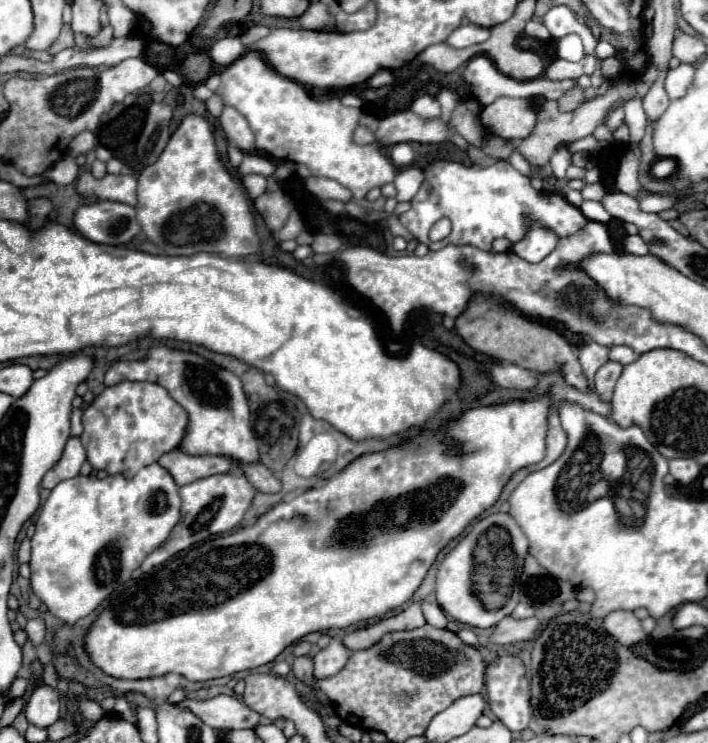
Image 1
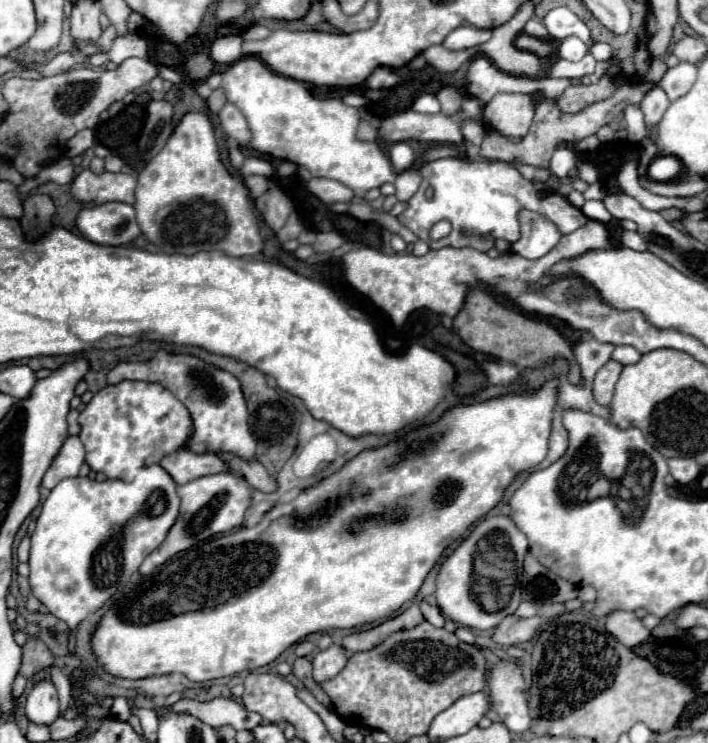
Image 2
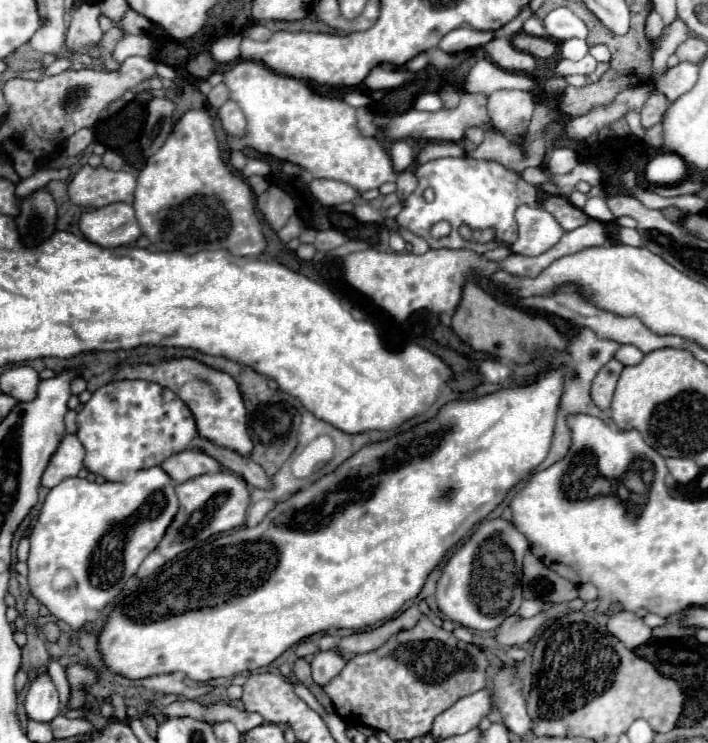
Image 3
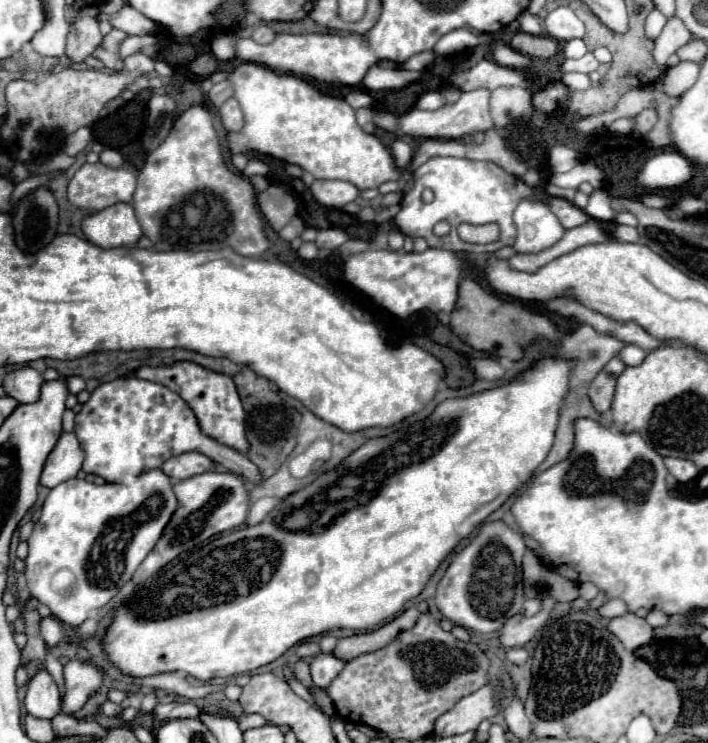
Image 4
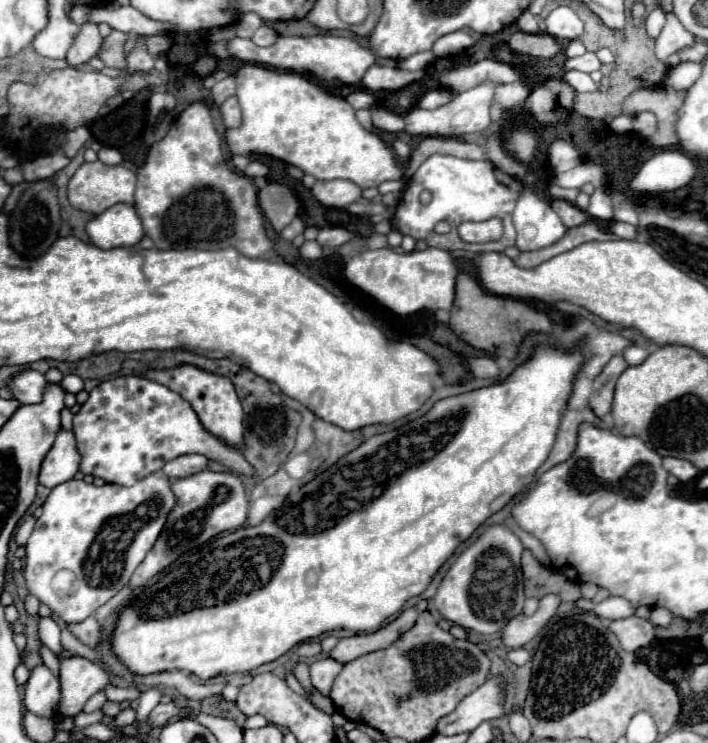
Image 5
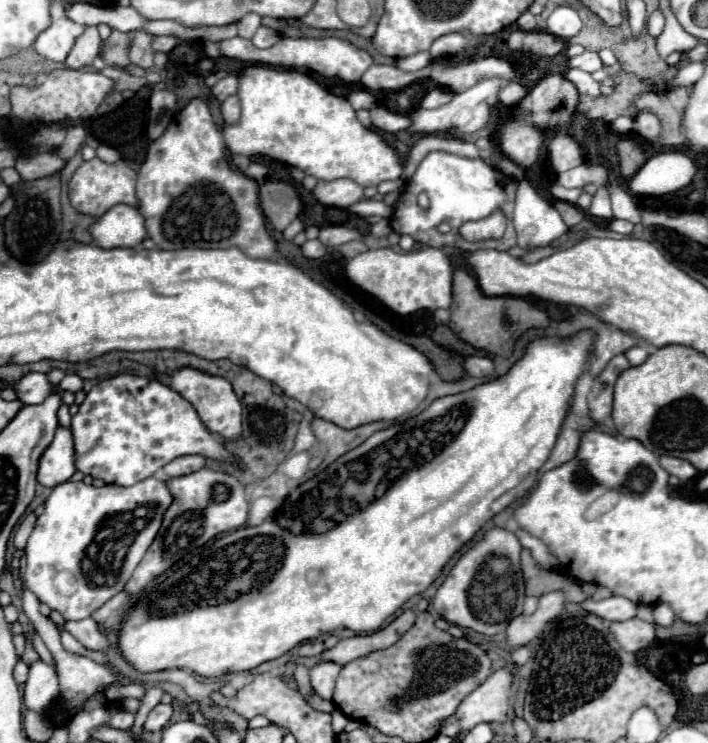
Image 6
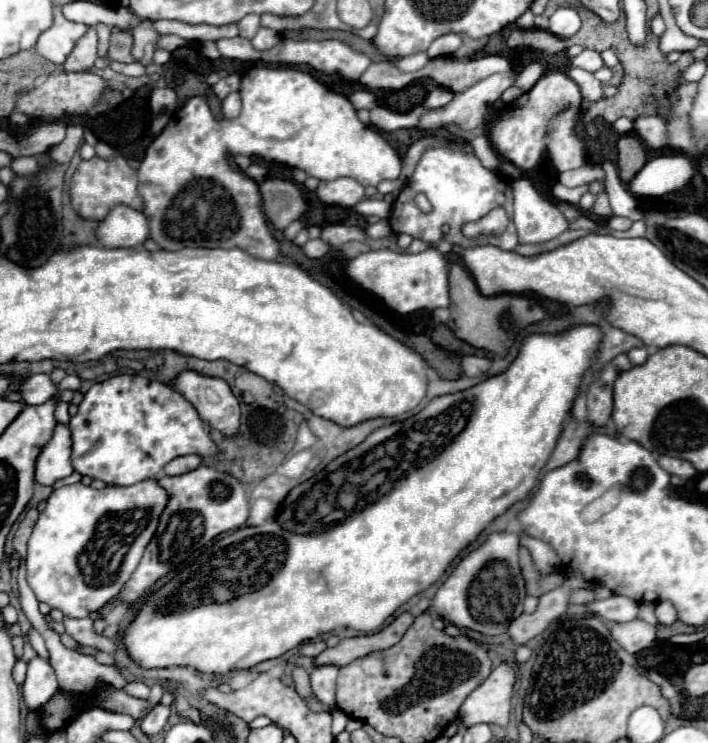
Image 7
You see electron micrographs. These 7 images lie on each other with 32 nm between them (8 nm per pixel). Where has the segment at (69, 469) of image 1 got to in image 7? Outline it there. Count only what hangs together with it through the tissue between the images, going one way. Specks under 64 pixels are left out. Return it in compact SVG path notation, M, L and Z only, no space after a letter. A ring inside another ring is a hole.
M58 424L52 440L42 448L36 460L36 482L44 486L54 486L54 482L68 478L72 468L72 434L68 426Z

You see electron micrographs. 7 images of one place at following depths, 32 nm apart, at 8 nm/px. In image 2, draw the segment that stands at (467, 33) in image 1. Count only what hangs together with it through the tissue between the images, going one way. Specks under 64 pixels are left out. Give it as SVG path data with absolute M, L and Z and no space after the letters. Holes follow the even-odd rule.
M460 26L454 32L450 32L442 44L452 50L462 50L462 48L478 46L488 38L490 38L490 30L482 30L476 26Z

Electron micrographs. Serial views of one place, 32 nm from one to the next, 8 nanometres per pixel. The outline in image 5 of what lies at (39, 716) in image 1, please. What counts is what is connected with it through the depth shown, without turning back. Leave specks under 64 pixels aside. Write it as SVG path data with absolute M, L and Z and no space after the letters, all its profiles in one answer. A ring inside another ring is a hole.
M36 666L26 682L24 706L36 716L54 718L58 714L58 702L60 702L58 680L46 666Z

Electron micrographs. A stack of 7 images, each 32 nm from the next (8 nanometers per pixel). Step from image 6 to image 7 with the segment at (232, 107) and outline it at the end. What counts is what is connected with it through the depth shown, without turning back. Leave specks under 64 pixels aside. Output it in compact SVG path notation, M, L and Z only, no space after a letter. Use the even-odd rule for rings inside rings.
M232 92L232 94L228 94L224 98L224 102L222 102L222 114L228 120L232 120L232 118L236 118L240 114L240 96L238 96L238 92Z

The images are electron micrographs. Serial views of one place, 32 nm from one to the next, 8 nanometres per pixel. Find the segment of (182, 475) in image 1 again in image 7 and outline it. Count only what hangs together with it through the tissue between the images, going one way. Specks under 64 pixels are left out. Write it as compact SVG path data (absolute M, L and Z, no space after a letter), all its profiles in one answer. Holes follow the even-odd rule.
M196 454L178 456L178 458L174 458L172 462L168 462L164 466L164 474L166 476L180 476L180 474L186 474L186 472L196 470L198 466L202 466L202 458L200 456L196 456Z

